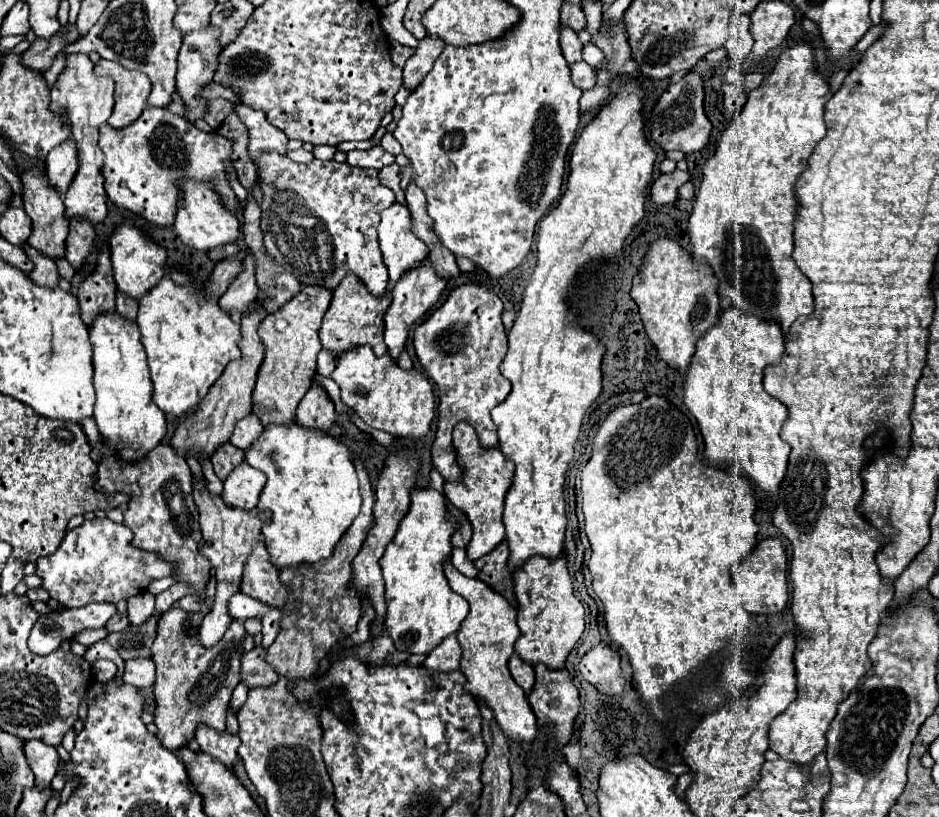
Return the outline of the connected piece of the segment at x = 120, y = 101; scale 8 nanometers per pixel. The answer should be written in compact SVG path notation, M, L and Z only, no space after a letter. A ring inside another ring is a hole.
M101 59L95 65L95 75L109 75L115 81L115 107L113 107L113 115L109 117L109 125L121 129L121 127L127 127L129 123L137 121L141 117L141 111L147 107L147 97L151 91L149 79L141 71L129 71L129 69L121 67L119 63L105 61L105 59Z

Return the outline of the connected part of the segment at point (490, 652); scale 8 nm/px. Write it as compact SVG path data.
M447 559L443 565L445 565L445 575L449 579L451 589L461 597L465 597L467 603L471 605L467 619L461 623L461 629L457 631L457 641L461 643L461 649L463 649L459 671L467 677L465 691L469 691L473 699L481 699L485 707L493 711L495 721L503 729L507 741L515 741L521 745L531 743L537 735L537 717L529 707L525 691L513 681L507 669L507 661L513 655L513 645L519 637L517 611L509 601L497 595L497 591L493 591L481 579L459 573L453 567L451 559Z

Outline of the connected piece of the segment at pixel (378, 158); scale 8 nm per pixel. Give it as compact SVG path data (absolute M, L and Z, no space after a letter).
M375 145L367 151L359 151L359 149L353 149L347 153L347 163L353 165L353 167L373 167L373 169L381 169L381 167L387 167L395 161L395 157L391 153L387 153L381 145Z

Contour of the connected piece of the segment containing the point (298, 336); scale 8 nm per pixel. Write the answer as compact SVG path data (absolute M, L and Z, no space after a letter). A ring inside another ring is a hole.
M303 287L301 295L291 299L277 313L267 315L259 325L259 337L265 345L265 359L259 367L257 383L253 389L253 409L263 427L295 423L295 411L305 393L309 391L315 375L317 353L321 351L319 327L331 303L331 293L323 287Z

